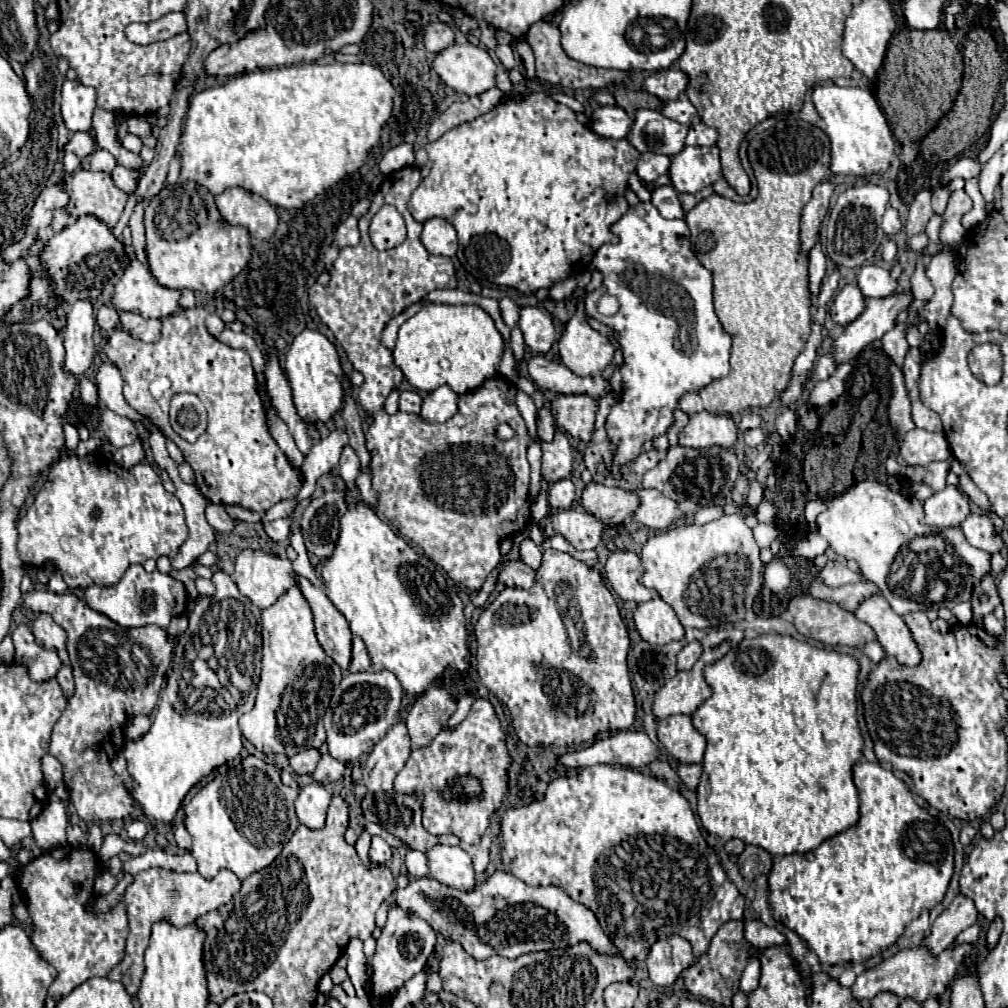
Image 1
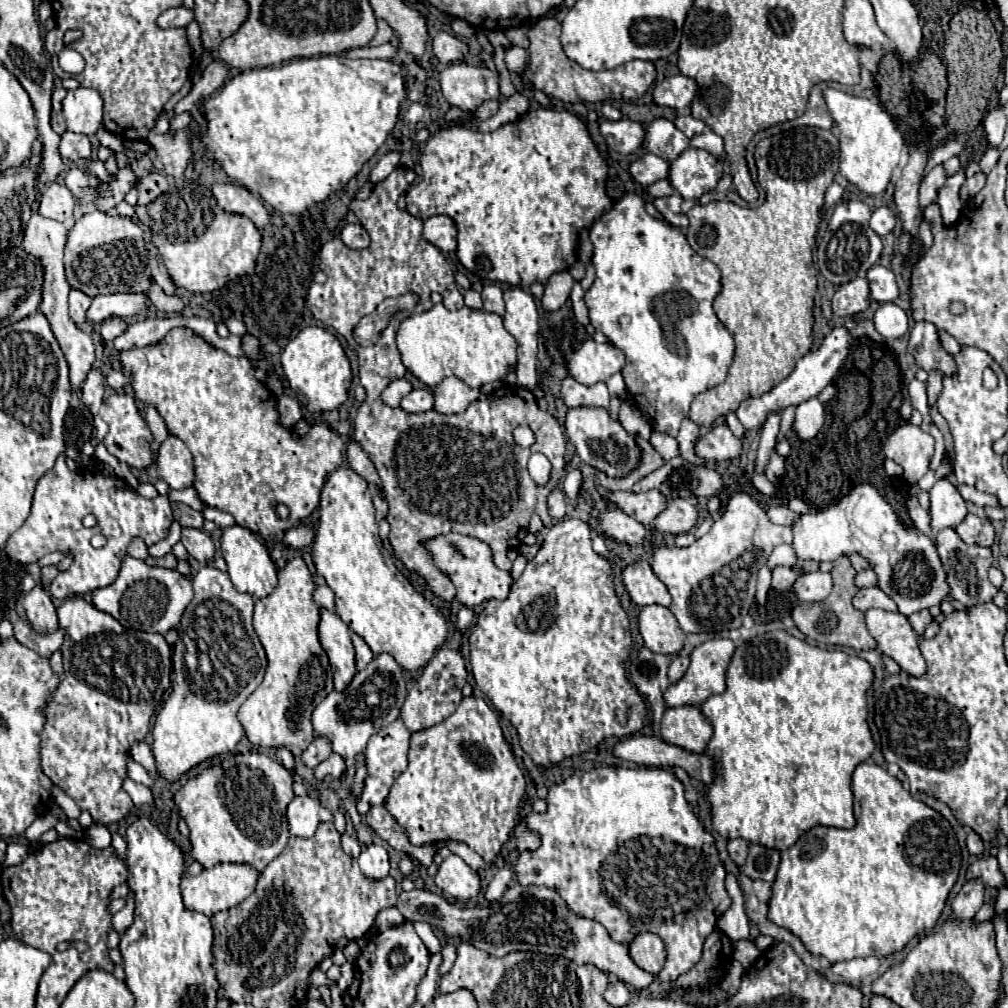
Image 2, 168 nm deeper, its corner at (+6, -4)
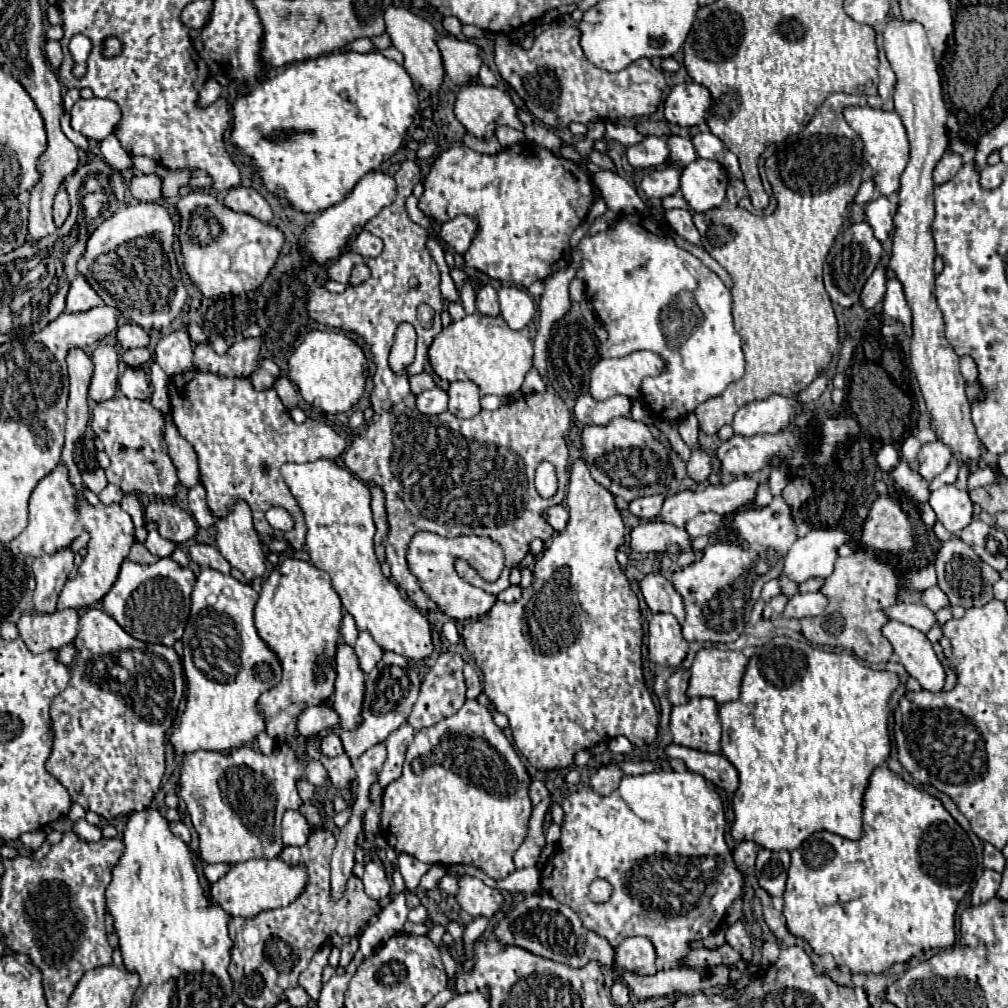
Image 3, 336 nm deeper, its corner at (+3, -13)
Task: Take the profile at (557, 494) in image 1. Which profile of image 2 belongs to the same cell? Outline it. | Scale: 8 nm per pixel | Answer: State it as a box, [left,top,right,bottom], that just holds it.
[547,489,567,519]

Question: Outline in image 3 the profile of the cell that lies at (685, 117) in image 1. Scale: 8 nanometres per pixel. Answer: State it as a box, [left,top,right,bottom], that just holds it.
[692,132,724,162]

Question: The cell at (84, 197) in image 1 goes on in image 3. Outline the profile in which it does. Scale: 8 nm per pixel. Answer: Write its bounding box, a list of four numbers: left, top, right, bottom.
[130,174,162,202]

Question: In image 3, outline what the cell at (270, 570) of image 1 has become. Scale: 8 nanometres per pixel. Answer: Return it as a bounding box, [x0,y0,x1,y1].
[214,502,266,584]

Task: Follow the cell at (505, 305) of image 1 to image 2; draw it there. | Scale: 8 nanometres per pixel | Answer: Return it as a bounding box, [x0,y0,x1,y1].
[481,285,505,315]

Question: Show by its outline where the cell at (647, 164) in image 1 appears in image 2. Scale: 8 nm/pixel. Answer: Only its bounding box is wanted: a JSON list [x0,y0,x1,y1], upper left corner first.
[631,153,669,185]

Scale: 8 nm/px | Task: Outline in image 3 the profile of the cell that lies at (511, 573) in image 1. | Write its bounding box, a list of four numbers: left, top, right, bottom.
[408,532,504,620]

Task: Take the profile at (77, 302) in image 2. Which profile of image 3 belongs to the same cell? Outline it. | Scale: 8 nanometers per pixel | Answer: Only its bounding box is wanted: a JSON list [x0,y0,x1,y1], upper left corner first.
[64,276,104,314]

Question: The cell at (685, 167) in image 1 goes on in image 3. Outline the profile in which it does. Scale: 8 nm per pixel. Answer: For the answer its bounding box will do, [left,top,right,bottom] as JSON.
[680,158,728,212]

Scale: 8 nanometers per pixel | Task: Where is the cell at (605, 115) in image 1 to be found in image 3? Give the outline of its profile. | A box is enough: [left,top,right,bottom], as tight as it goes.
[624,136,666,168]

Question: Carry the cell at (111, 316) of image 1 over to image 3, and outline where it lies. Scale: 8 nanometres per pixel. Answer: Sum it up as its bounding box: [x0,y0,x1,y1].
[116,324,150,350]

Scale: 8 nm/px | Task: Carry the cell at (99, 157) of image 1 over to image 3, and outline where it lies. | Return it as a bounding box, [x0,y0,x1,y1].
[100,134,132,170]

